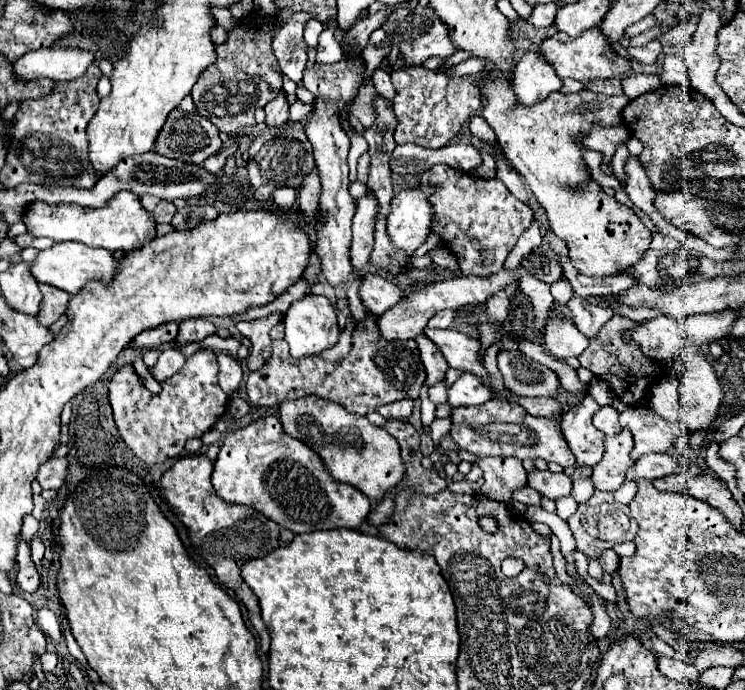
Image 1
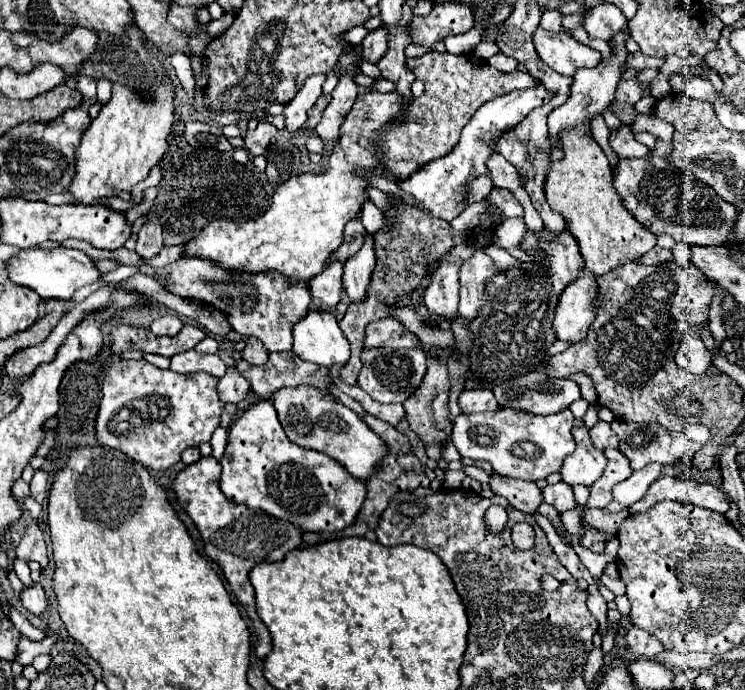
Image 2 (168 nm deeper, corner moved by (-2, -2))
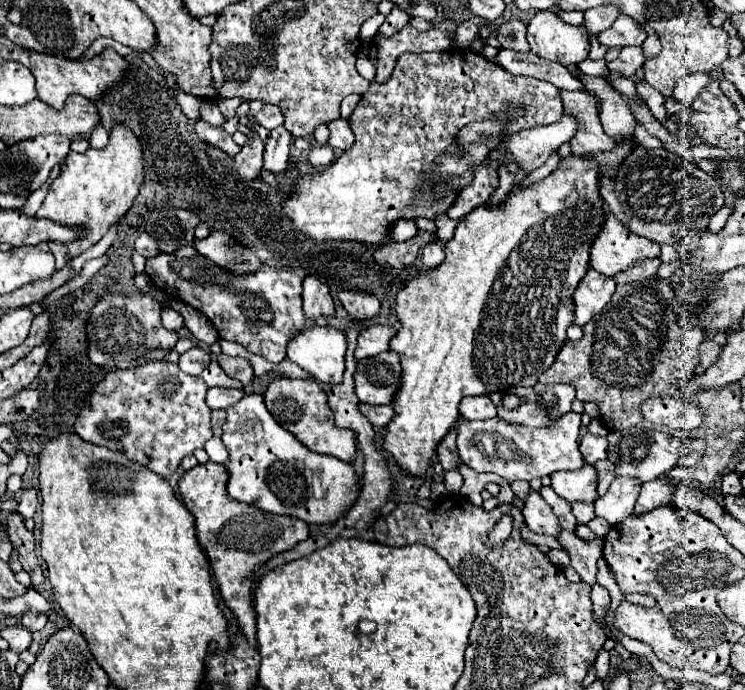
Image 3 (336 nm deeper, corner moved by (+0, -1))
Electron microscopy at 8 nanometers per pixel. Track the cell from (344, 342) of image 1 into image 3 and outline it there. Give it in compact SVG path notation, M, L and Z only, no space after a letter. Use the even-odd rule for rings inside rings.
M360 403L359 409L366 419L370 419L370 423L374 425L374 427L384 427L390 419L392 419L392 415L394 415L394 411L392 411L392 407L390 405L369 405L366 403Z

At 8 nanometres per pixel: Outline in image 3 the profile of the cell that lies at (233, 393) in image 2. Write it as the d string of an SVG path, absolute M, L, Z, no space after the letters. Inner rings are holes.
M212 387L212 389L208 389L206 405L210 405L210 409L226 409L226 407L234 405L236 401L240 401L242 397L244 397L244 391L242 389Z

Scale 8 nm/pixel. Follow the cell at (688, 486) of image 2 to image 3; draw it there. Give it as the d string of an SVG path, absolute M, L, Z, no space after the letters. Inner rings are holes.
M662 479L644 483L640 489L640 495L638 495L634 513L646 513L646 511L652 511L660 505L668 505L672 493L674 493L674 485L668 485Z

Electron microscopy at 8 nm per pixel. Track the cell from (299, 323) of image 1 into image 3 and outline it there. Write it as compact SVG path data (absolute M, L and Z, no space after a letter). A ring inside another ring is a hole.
M310 327L288 343L288 359L322 385L342 383L346 337L334 327Z

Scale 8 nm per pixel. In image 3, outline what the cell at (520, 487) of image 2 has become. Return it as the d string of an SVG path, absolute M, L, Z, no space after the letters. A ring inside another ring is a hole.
M530 491L526 505L522 509L522 515L526 519L526 525L542 535L552 535L558 539L558 531L560 531L560 523L558 517L554 515L554 511L546 505L546 501L536 493Z

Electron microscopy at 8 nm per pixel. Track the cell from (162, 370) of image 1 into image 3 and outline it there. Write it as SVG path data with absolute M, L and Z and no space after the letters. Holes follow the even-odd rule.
M194 347L194 349L188 349L188 351L180 357L178 367L180 367L184 373L188 373L188 375L200 375L200 373L208 367L208 363L210 363L210 355L208 355L204 349Z

